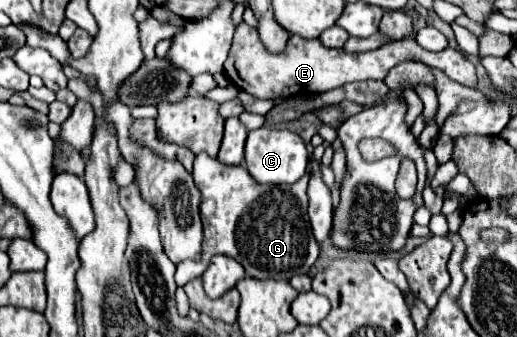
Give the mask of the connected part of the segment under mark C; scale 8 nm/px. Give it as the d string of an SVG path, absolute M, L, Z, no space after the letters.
M258 128L246 138L246 170L260 184L294 184L308 170L308 150L302 138L286 128Z

